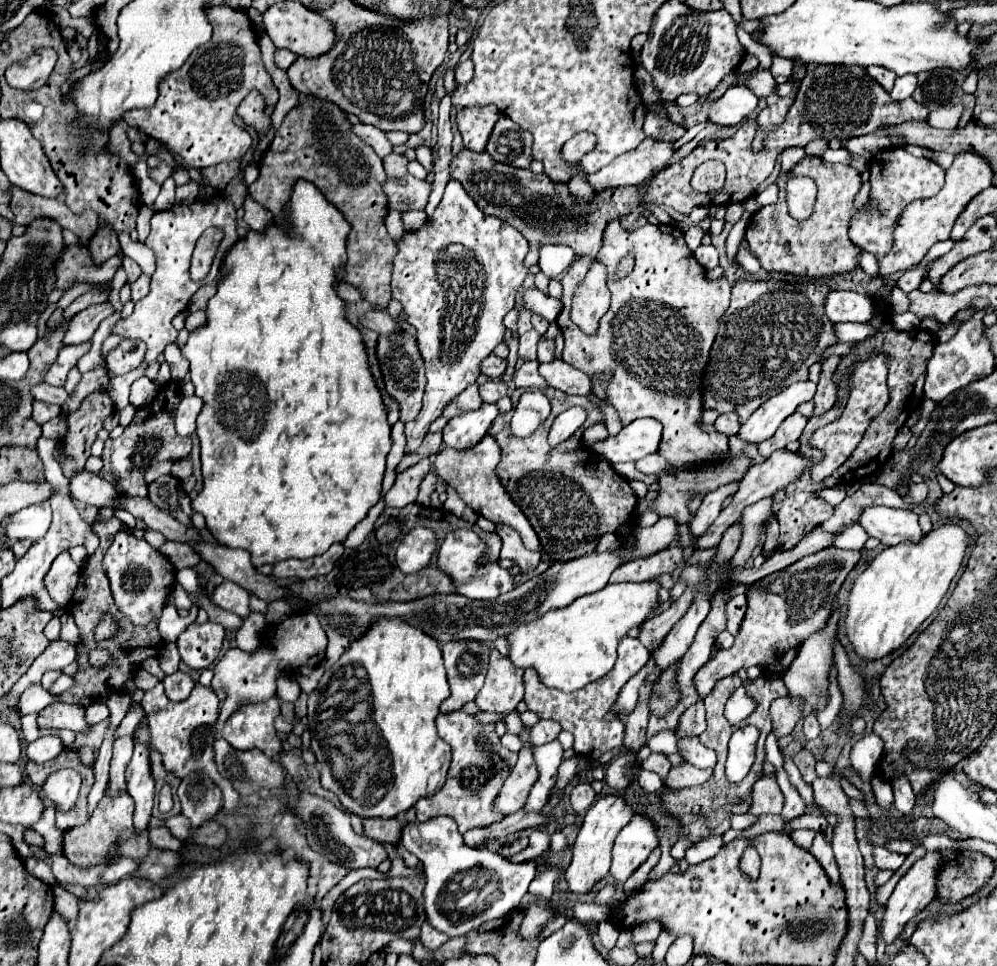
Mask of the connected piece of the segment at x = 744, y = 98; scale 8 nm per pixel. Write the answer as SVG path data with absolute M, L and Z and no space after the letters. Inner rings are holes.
M737 84L729 88L719 100L711 102L709 118L715 124L741 124L755 108L759 106L759 98L745 84Z

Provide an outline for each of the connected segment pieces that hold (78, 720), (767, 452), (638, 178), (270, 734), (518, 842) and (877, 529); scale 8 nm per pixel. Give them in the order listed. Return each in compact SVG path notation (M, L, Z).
M55 702L43 708L37 714L37 724L39 728L67 728L73 732L85 732L85 728L89 728L85 722L85 708L65 702Z
M799 412L791 414L789 418L785 418L785 420L781 422L781 426L777 428L777 432L775 432L769 440L765 440L765 442L759 444L759 454L761 454L763 458L767 458L767 456L771 456L775 450L785 448L789 442L799 440L805 424L807 424L807 418L805 418L805 416L801 416Z
M647 136L641 142L641 146L637 146L633 152L619 156L617 160L613 160L595 174L589 174L589 184L593 186L595 192L613 186L641 184L653 172L667 168L675 154L677 154L675 142Z
M267 700L265 704L245 704L233 712L227 720L221 736L237 750L259 748L269 758L277 758L281 752L281 740L275 734L275 718L281 716L279 700Z
M515 836L515 838L511 838L511 842L507 846L503 846L501 854L503 856L513 856L513 854L525 850L525 848L527 848L527 836Z
M869 506L859 514L859 526L885 546L899 544L901 540L919 540L923 536L917 514L911 510L897 510L887 506Z

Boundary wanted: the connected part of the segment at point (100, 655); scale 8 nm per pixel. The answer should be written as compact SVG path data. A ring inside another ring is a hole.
M91 650L89 660L93 666L105 666L111 662L111 654L107 650Z

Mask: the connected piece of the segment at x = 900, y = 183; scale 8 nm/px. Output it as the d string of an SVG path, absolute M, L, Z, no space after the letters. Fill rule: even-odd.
M887 148L885 152L873 156L869 162L871 170L871 198L877 202L873 212L859 214L853 218L849 228L849 238L857 242L857 246L865 248L873 256L887 256L887 248L893 246L893 232L897 228L899 216L907 204L921 198L933 198L945 184L945 168L927 158L915 158L905 150Z

